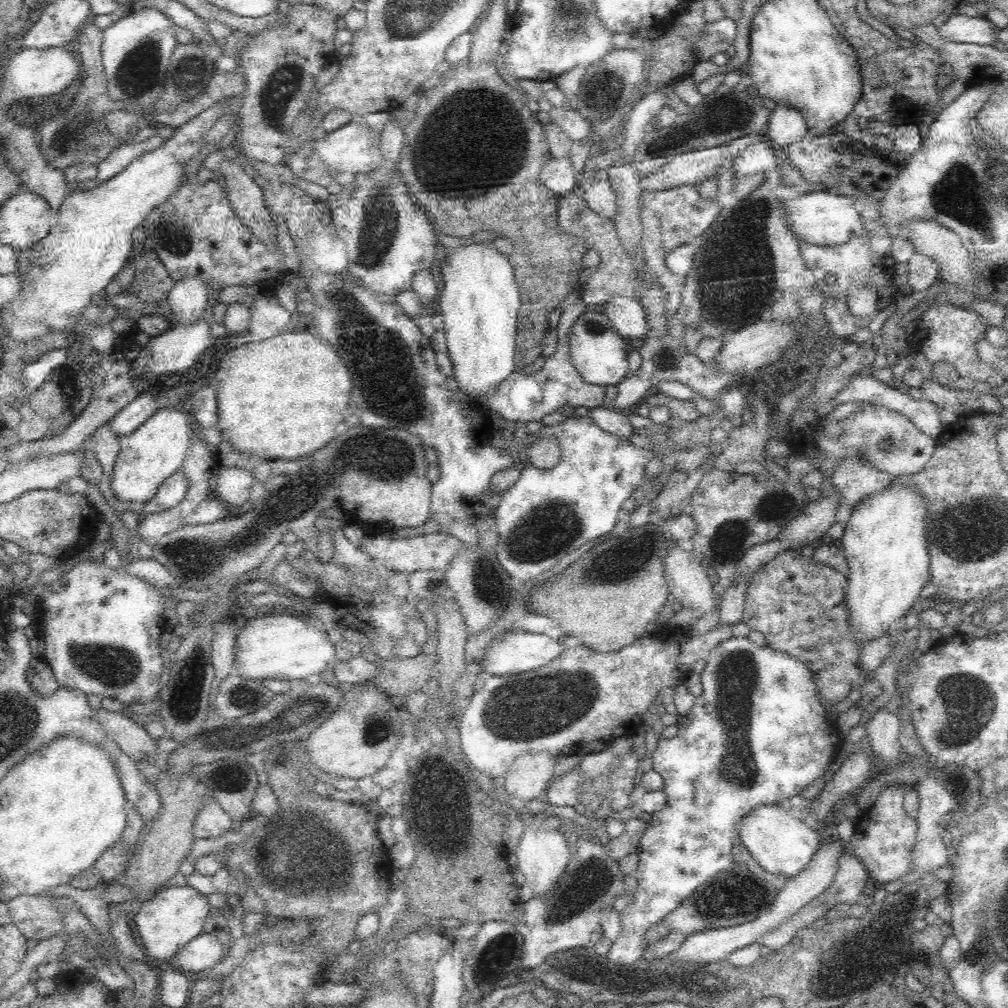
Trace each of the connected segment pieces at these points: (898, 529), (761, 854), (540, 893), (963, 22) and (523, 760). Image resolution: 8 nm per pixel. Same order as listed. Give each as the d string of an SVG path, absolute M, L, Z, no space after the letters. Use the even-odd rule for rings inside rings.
M903 480L897 486L876 492L874 496L866 498L866 502L854 507L846 530L842 536L844 556L847 560L848 578L846 578L845 598L847 609L850 611L850 637L858 645L870 642L880 637L884 632L891 632L902 625L904 616L915 601L920 598L922 590L931 580L930 553L928 543L924 538L924 518L926 506L920 494L912 488L907 488Z
M780 804L759 806L758 810L746 814L738 825L737 834L746 850L746 857L760 864L769 878L796 876L811 861L822 840L822 833L814 825L793 817Z
M528 816L524 818L525 827L515 851L517 868L524 874L525 883L530 887L533 897L543 897L548 894L559 878L564 874L567 864L573 855L572 847L563 835L563 830L550 830L544 824L542 817Z
M951 14L938 30L947 42L964 42L982 46L991 45L999 31L985 16L969 18L965 14Z
M522 753L509 766L500 782L500 792L510 792L510 800L534 800L542 798L554 779L553 771L558 757L550 753Z

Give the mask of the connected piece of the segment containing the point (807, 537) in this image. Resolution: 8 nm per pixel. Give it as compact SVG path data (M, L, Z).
M836 493L829 498L820 497L816 502L808 501L804 511L784 526L778 541L784 543L784 548L801 550L812 541L824 537L836 523L838 505Z

